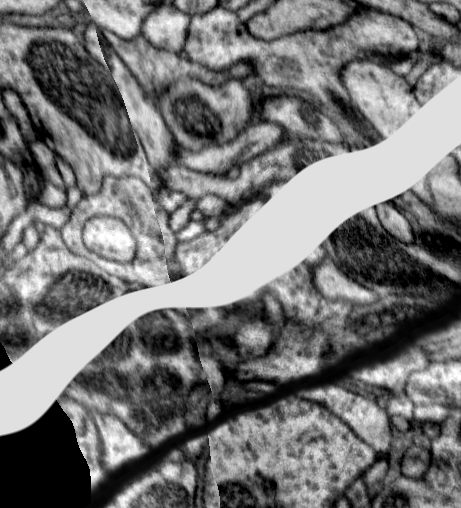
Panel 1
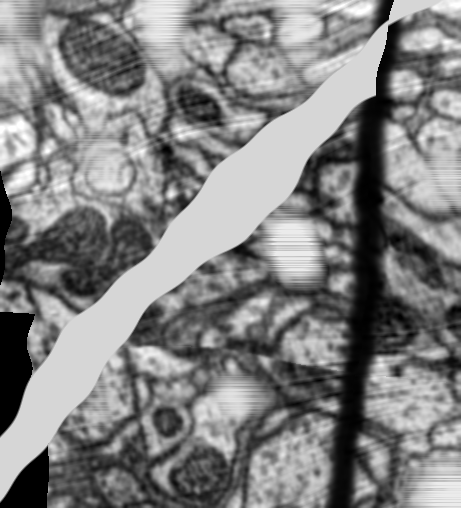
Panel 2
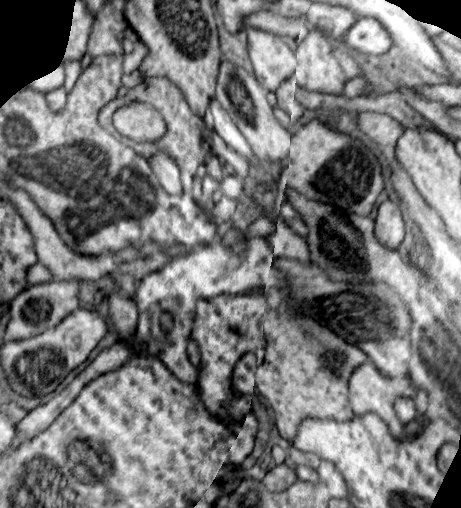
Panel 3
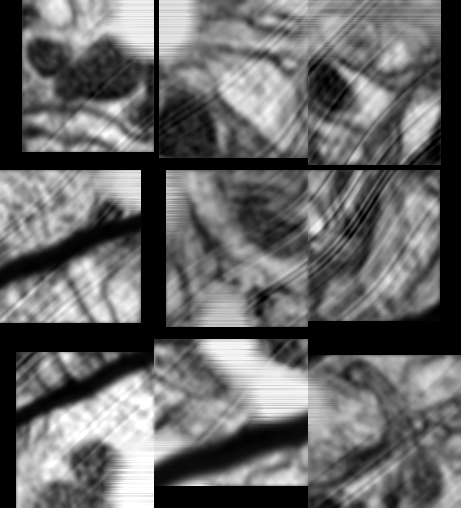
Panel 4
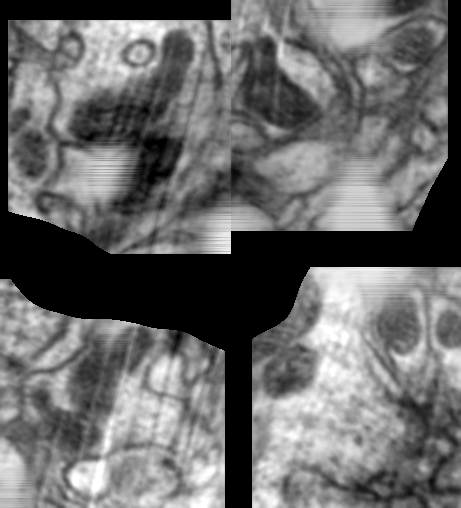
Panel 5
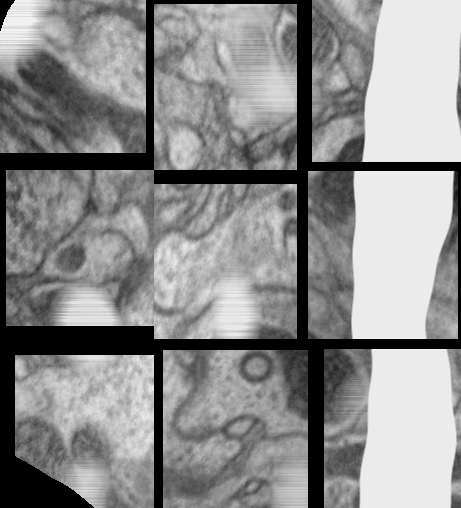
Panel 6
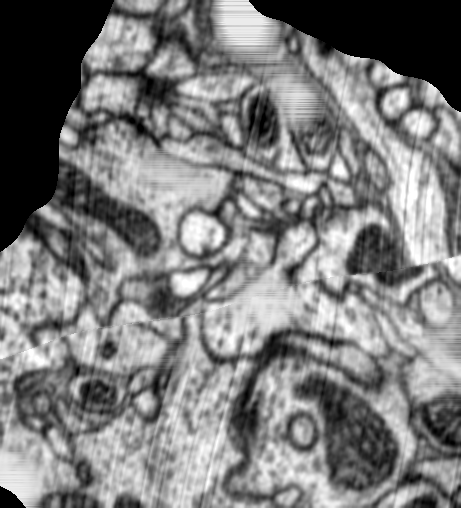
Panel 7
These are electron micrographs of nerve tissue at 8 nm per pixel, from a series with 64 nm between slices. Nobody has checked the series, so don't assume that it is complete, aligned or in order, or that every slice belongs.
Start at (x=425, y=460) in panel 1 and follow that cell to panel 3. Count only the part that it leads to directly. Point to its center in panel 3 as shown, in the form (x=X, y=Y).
(x=279, y=480)

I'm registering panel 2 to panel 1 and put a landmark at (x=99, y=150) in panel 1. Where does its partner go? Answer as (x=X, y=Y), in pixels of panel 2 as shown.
(x=104, y=95)

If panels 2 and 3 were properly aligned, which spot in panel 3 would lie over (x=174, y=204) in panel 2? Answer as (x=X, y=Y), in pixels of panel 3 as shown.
(x=197, y=191)

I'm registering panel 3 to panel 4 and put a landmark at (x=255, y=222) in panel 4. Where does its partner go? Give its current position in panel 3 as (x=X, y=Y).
(x=172, y=0)

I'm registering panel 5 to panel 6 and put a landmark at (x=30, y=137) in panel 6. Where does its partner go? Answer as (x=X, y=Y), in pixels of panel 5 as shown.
(x=71, y=329)

